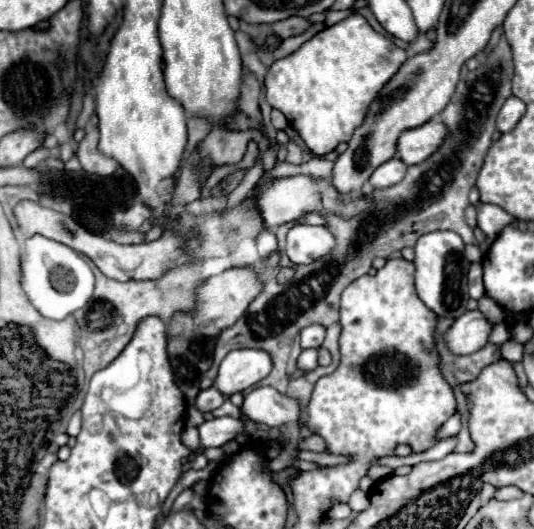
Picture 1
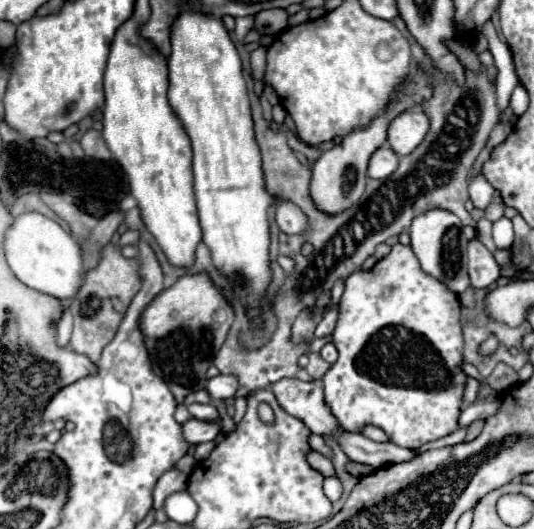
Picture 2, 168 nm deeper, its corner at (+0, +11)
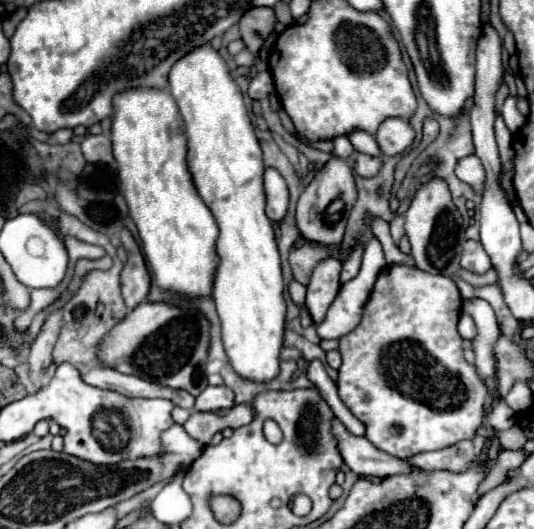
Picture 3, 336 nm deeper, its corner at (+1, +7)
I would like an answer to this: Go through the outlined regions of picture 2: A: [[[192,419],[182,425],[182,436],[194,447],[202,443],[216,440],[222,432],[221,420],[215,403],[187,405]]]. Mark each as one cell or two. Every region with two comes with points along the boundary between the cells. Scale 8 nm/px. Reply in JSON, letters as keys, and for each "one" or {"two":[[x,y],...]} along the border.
{"A":{"two":[[192,418],[206,420],[219,420]]}}

